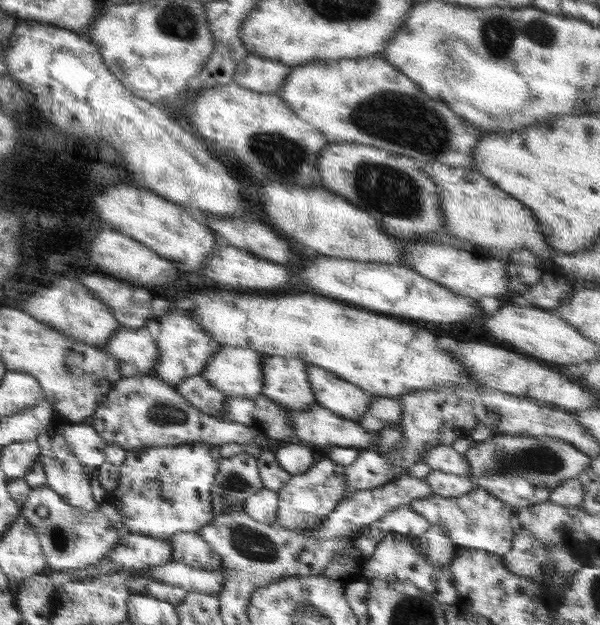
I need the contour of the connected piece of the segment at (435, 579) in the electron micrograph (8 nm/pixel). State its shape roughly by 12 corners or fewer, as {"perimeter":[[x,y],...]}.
{"perimeter":[[384,535],[365,578],[408,580],[459,603],[450,566],[428,565],[412,538]]}

